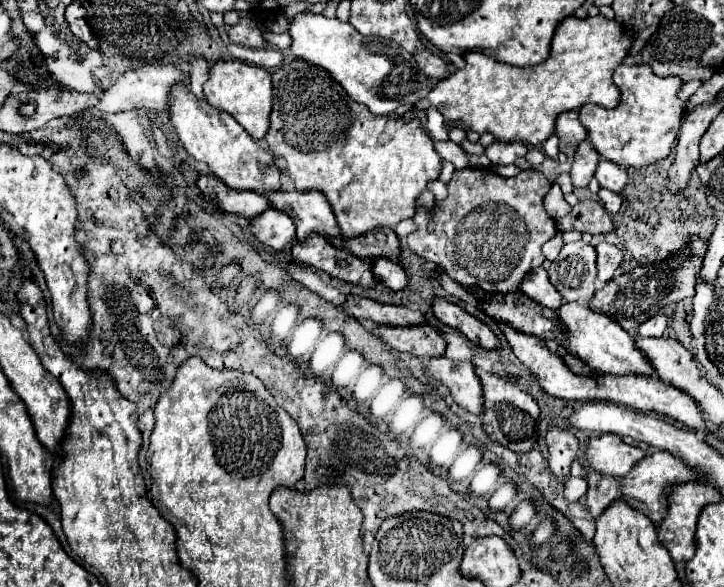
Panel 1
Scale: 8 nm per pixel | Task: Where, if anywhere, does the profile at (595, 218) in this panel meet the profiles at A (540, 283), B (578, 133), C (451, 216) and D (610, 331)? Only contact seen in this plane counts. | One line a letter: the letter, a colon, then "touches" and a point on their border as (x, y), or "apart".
A: apart
B: apart
C: touches (556, 225)
D: apart

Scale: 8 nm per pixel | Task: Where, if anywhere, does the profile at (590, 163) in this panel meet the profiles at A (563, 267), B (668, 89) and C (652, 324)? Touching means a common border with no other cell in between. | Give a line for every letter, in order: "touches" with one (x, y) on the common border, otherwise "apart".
A: apart
B: touches (594, 147)
C: apart

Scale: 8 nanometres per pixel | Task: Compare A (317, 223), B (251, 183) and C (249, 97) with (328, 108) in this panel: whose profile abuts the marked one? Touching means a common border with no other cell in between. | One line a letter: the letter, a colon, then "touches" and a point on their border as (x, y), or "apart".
A: touches (328, 203)
B: touches (275, 159)
C: touches (271, 105)

